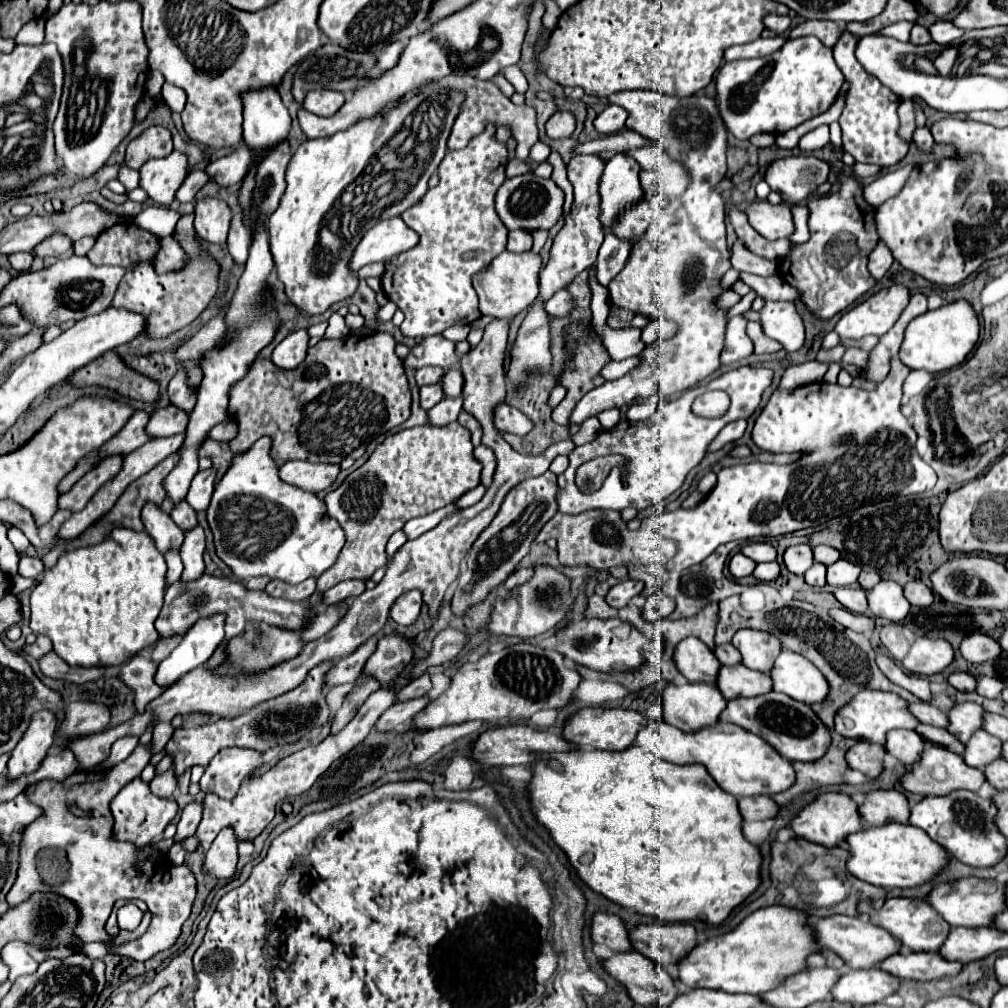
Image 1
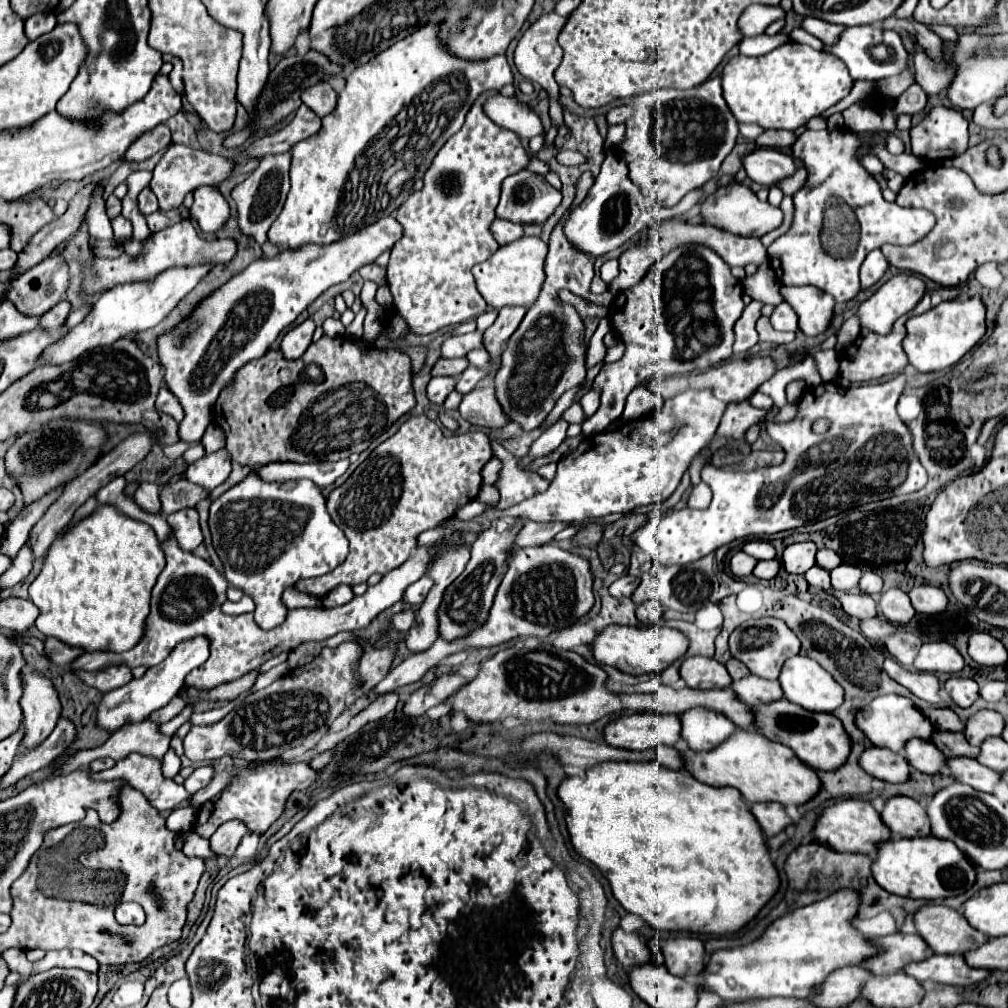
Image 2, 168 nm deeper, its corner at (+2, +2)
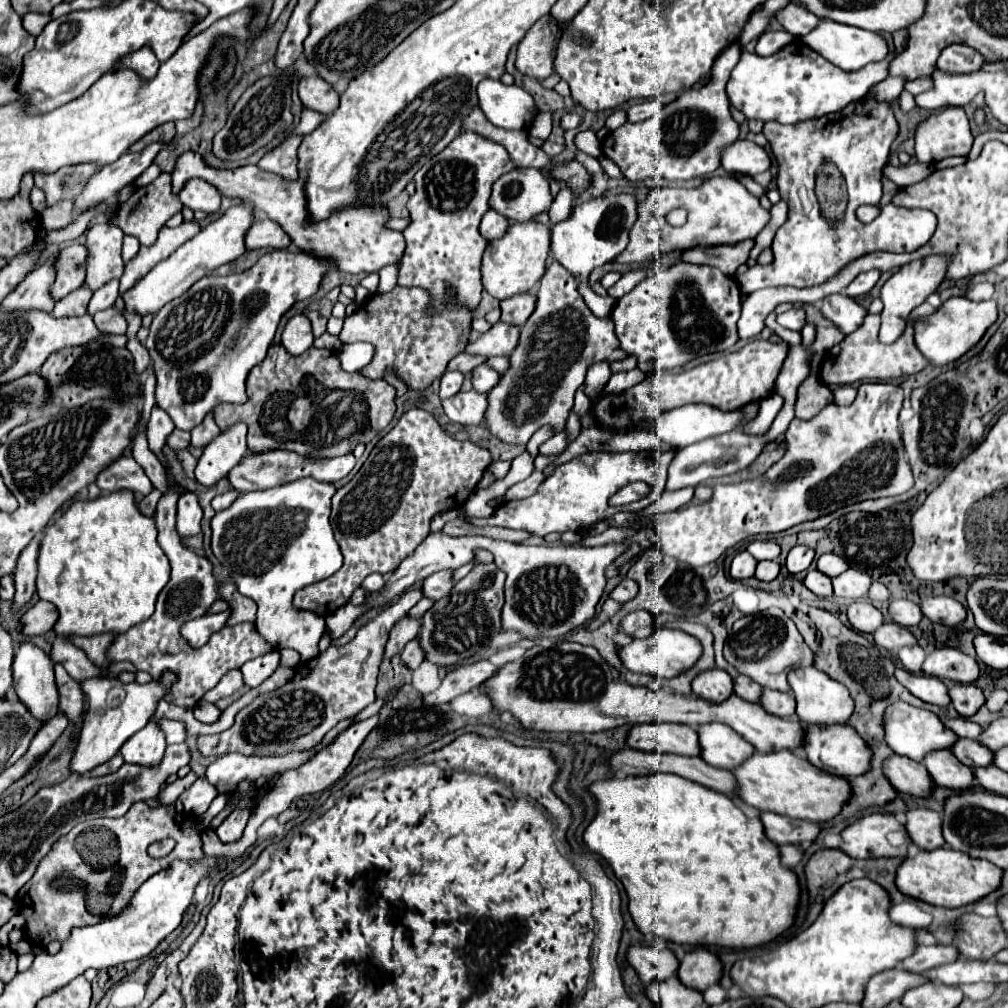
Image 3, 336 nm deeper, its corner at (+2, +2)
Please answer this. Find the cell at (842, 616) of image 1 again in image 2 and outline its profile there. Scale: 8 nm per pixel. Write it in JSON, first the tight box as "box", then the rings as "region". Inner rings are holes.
{"box":[861,618,897,642],"region":[[[871,618],[871,620],[863,620],[861,622],[861,632],[871,638],[871,640],[879,640],[883,642],[887,636],[891,636],[897,630],[897,626],[893,626],[891,622],[883,620],[883,618]]]}

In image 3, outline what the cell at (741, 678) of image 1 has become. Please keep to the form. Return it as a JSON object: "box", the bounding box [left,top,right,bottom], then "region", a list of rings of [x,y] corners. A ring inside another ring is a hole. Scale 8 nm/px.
{"box":[759,688,795,718],"region":[[[763,688],[759,704],[765,708],[765,712],[781,716],[781,718],[795,714],[795,700],[793,700],[791,692],[779,692],[779,690],[771,690],[771,688]]]}

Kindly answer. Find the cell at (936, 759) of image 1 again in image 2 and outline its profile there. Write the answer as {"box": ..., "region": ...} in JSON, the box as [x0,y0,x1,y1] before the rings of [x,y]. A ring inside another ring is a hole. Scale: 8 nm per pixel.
{"box":[947,758,1001,792],"region":[[[951,758],[947,764],[949,764],[953,776],[955,776],[959,782],[969,784],[969,786],[973,786],[975,790],[993,792],[993,788],[1001,782],[1001,774],[999,774],[999,772],[989,770],[987,766],[979,764],[979,762],[973,760],[973,758]]]}

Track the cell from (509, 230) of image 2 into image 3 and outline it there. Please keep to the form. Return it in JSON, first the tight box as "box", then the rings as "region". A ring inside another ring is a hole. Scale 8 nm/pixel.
{"box":[479,210,511,240],"region":[[[489,210],[487,216],[481,220],[479,230],[481,230],[481,234],[483,234],[487,240],[499,240],[499,238],[505,236],[505,232],[507,232],[509,226],[511,226],[511,224],[509,224],[509,220],[507,220],[505,216],[501,216],[501,214],[495,212],[495,210]]]}

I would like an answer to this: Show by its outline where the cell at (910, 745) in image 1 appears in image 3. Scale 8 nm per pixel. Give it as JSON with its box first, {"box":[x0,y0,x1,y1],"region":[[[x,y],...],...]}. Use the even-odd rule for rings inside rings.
{"box":[923,750,973,790],"region":[[[933,750],[925,754],[923,766],[933,776],[937,786],[949,790],[967,790],[973,784],[973,770],[961,764],[949,750]]]}

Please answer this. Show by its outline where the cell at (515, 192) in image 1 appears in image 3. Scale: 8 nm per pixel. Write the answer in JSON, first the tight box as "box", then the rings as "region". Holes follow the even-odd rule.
{"box":[491,168,551,222],"region":[[[515,168],[493,184],[491,208],[513,222],[529,222],[551,204],[549,180],[535,168]]]}

